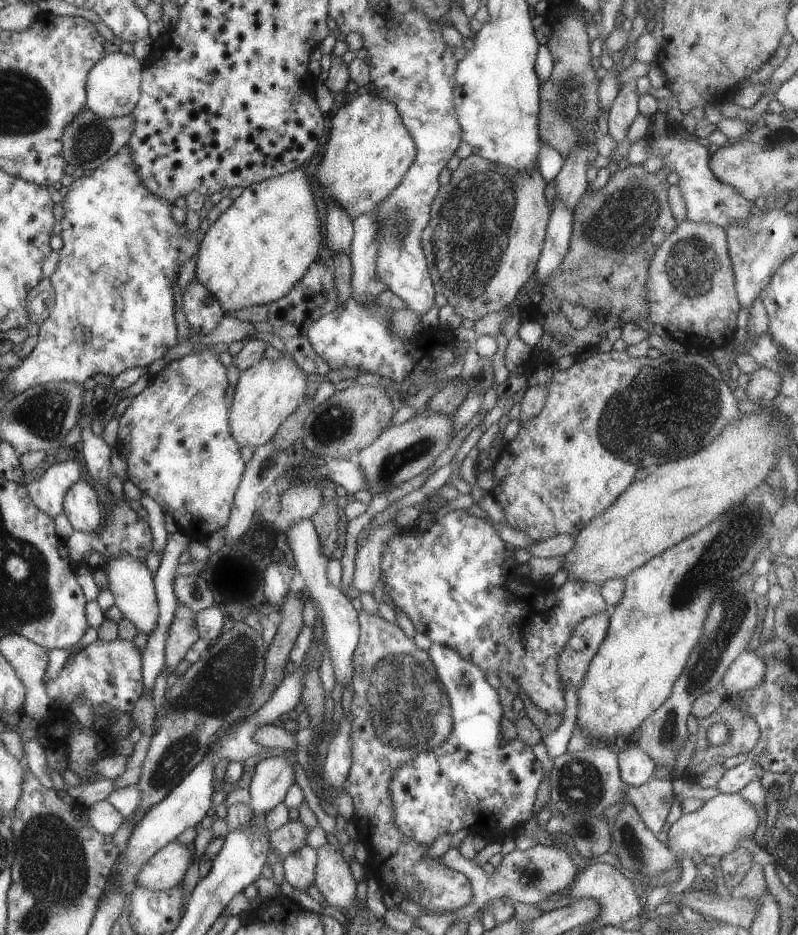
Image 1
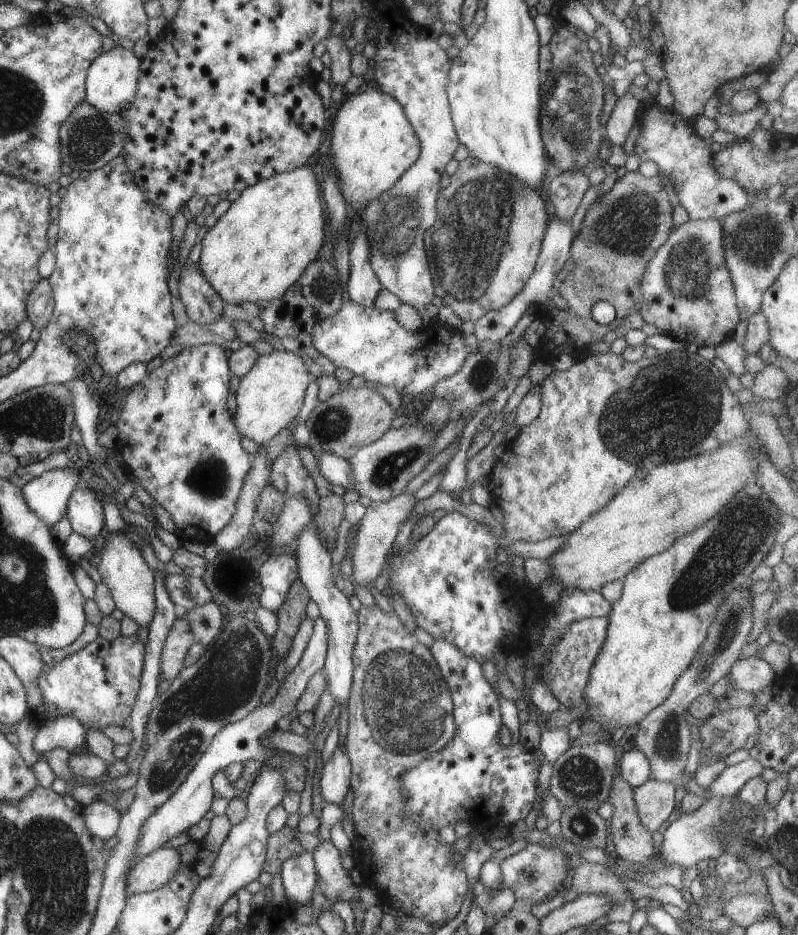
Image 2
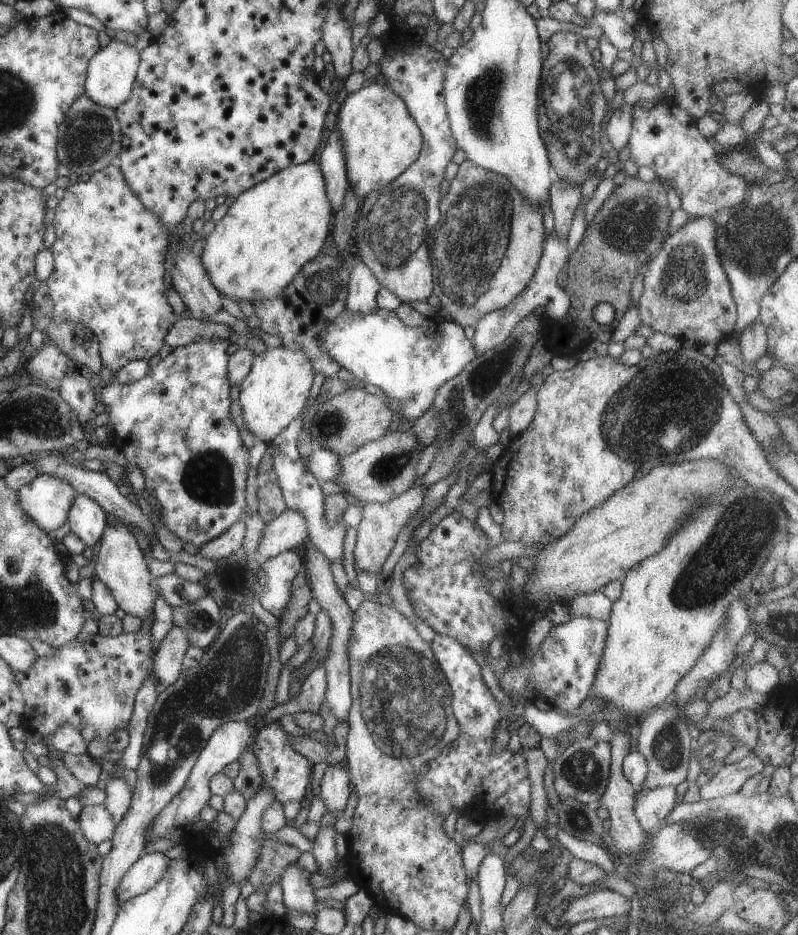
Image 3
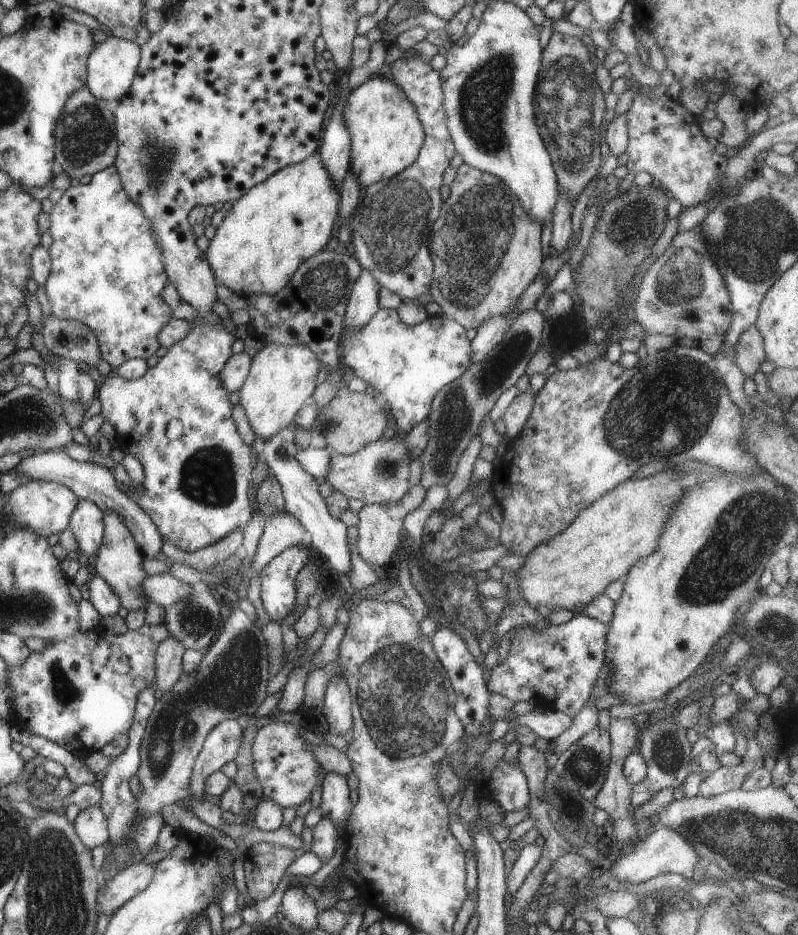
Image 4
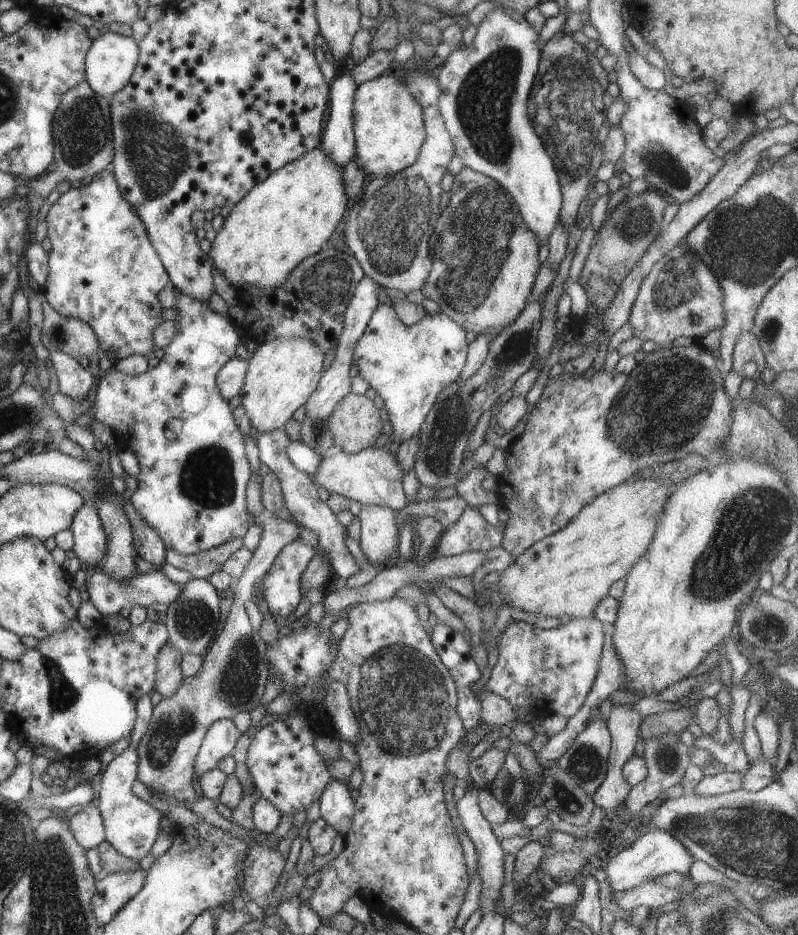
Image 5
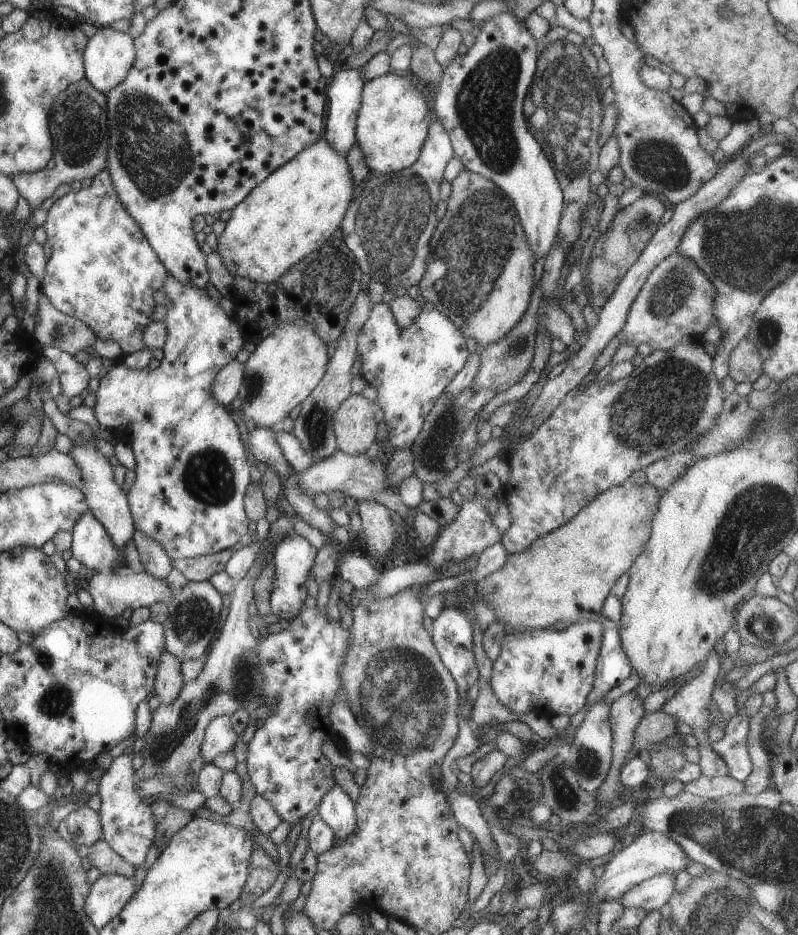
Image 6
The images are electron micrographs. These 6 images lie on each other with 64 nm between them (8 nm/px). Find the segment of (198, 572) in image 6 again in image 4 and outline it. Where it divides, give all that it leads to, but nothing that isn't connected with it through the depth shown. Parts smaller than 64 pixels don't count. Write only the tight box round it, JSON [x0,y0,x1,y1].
[160,529,242,572]

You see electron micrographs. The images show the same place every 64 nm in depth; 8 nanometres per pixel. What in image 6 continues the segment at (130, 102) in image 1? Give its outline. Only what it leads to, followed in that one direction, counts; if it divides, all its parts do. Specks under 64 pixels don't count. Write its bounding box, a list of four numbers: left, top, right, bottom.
[83,27,135,95]

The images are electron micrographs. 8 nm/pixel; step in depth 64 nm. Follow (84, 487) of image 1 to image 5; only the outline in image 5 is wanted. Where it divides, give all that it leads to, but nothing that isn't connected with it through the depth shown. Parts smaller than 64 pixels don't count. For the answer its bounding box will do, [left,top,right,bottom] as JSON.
[69,502,107,567]

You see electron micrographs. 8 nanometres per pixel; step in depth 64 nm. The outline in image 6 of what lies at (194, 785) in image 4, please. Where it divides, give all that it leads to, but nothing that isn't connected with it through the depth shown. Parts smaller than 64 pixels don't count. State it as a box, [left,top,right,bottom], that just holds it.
[199,715,236,764]

